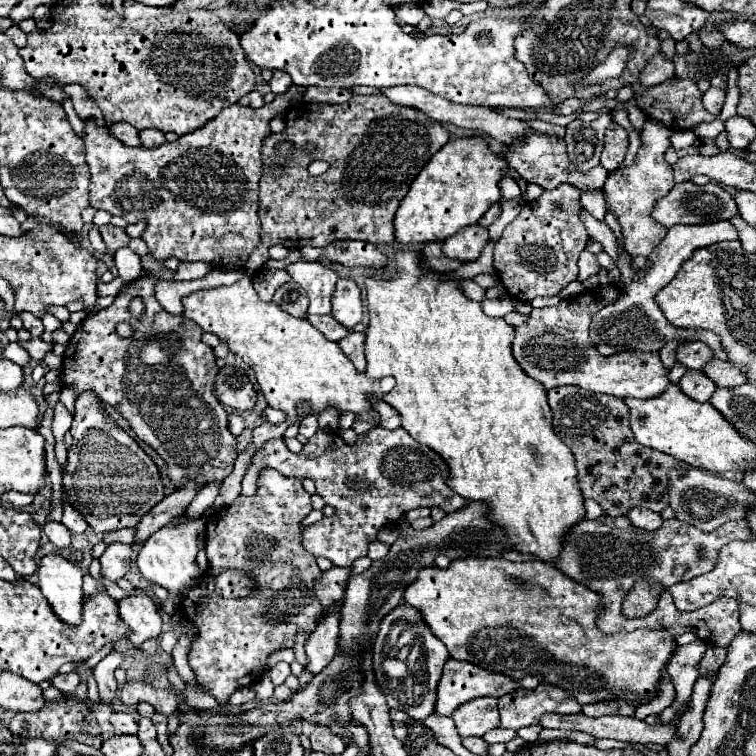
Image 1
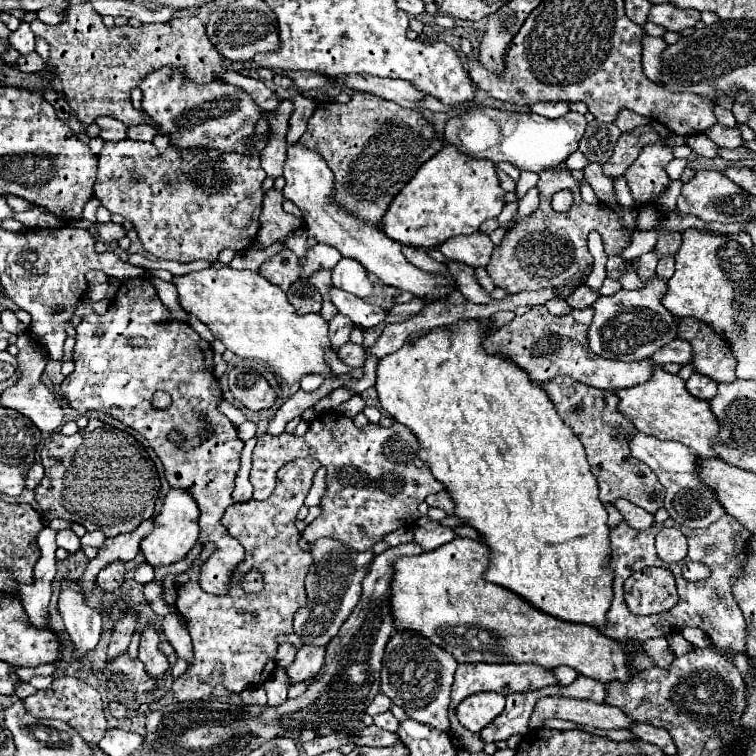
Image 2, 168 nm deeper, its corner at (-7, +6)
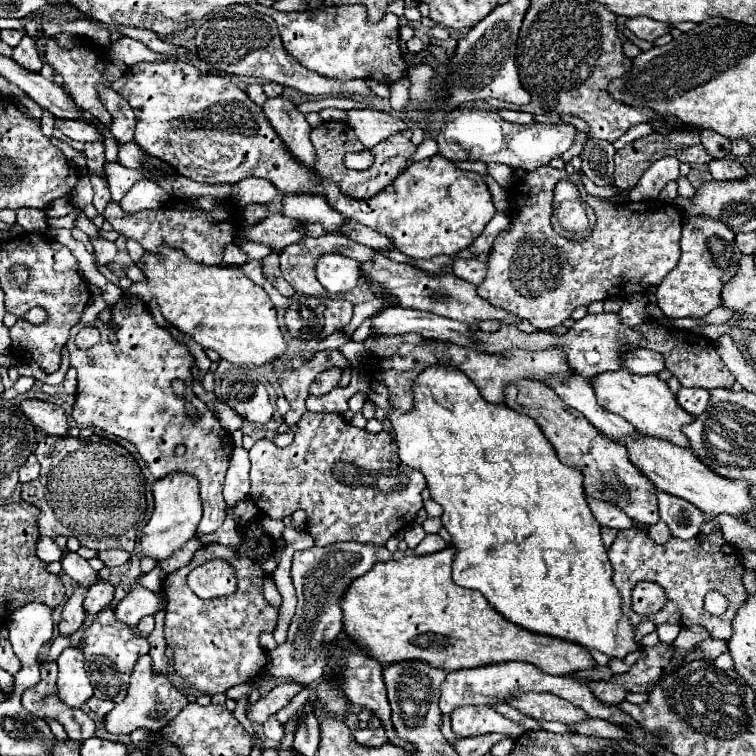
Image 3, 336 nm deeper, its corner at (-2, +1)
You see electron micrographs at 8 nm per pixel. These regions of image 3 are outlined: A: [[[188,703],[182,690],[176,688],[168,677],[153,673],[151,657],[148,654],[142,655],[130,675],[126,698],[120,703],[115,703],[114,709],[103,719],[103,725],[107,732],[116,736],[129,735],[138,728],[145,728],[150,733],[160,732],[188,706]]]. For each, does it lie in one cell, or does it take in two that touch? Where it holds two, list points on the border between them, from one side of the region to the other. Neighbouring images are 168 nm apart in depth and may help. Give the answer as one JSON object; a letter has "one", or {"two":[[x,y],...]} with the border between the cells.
{"A":"one"}

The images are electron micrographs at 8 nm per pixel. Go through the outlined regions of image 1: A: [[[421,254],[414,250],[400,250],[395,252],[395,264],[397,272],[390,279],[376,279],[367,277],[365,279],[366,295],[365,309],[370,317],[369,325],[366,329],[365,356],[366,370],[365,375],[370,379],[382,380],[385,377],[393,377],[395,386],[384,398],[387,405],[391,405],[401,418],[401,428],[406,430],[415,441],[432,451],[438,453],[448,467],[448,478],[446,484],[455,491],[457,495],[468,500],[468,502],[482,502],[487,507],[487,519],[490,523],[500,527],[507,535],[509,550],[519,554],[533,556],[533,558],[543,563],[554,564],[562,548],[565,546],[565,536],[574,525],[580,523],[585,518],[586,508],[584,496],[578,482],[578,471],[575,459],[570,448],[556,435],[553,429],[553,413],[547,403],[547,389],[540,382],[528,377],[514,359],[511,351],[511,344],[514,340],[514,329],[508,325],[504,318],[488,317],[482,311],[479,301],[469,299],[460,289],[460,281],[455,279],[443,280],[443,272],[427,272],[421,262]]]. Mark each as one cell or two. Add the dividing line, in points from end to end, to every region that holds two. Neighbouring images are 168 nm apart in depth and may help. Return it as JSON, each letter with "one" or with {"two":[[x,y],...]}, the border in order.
{"A":"one"}

